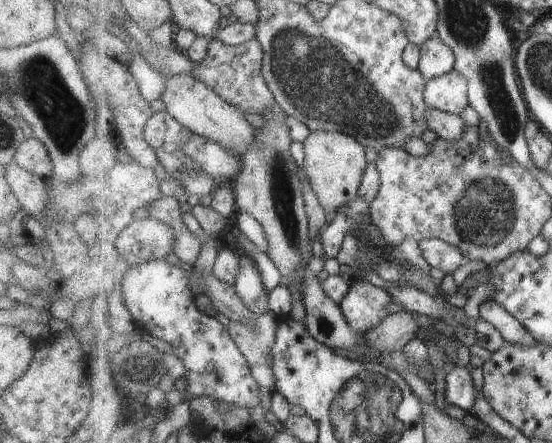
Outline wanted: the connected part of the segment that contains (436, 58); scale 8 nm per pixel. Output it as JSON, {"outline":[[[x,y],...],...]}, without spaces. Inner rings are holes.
{"outline":[[[433,36],[420,45],[418,69],[427,80],[454,70],[456,54],[441,36]]]}

